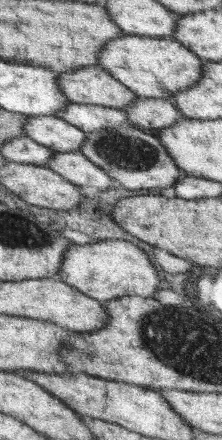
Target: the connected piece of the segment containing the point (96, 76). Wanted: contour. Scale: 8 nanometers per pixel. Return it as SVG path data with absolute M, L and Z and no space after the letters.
M82 66L72 73L62 73L59 85L72 103L91 104L122 109L137 100L132 89L108 74L102 66Z

